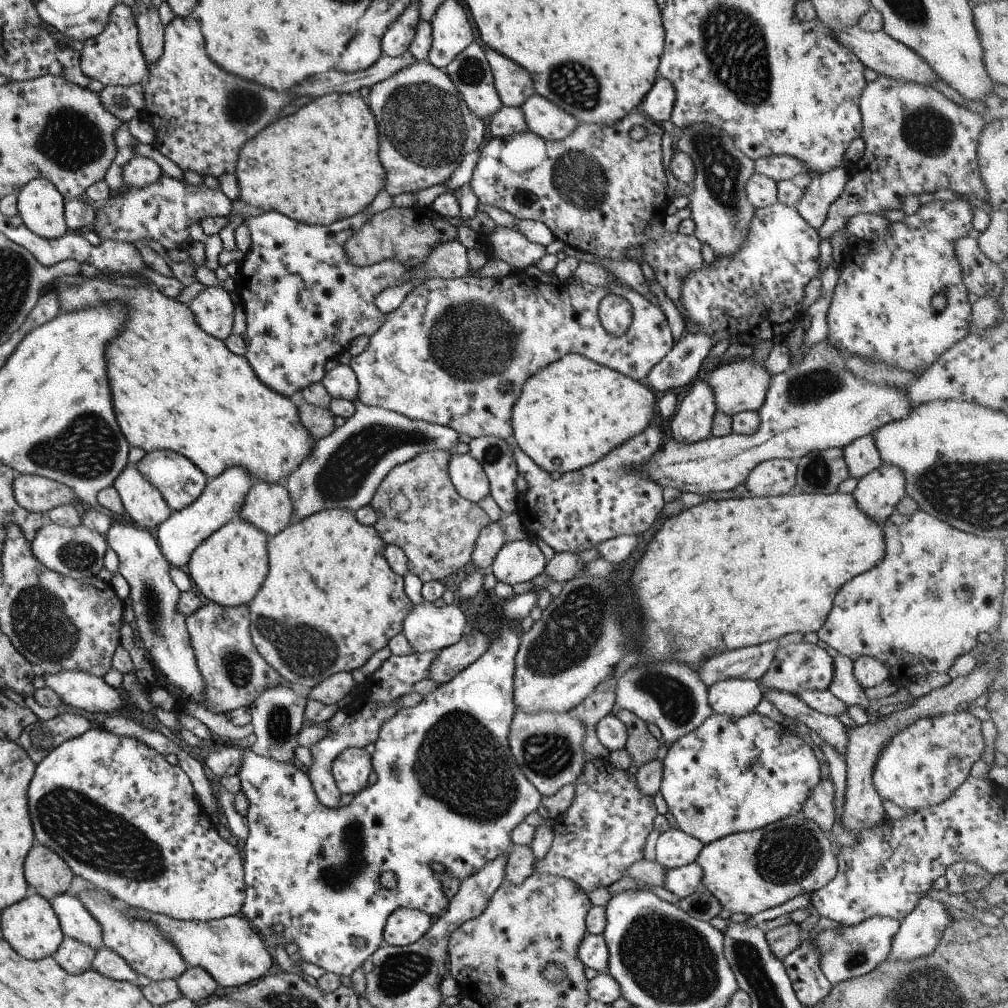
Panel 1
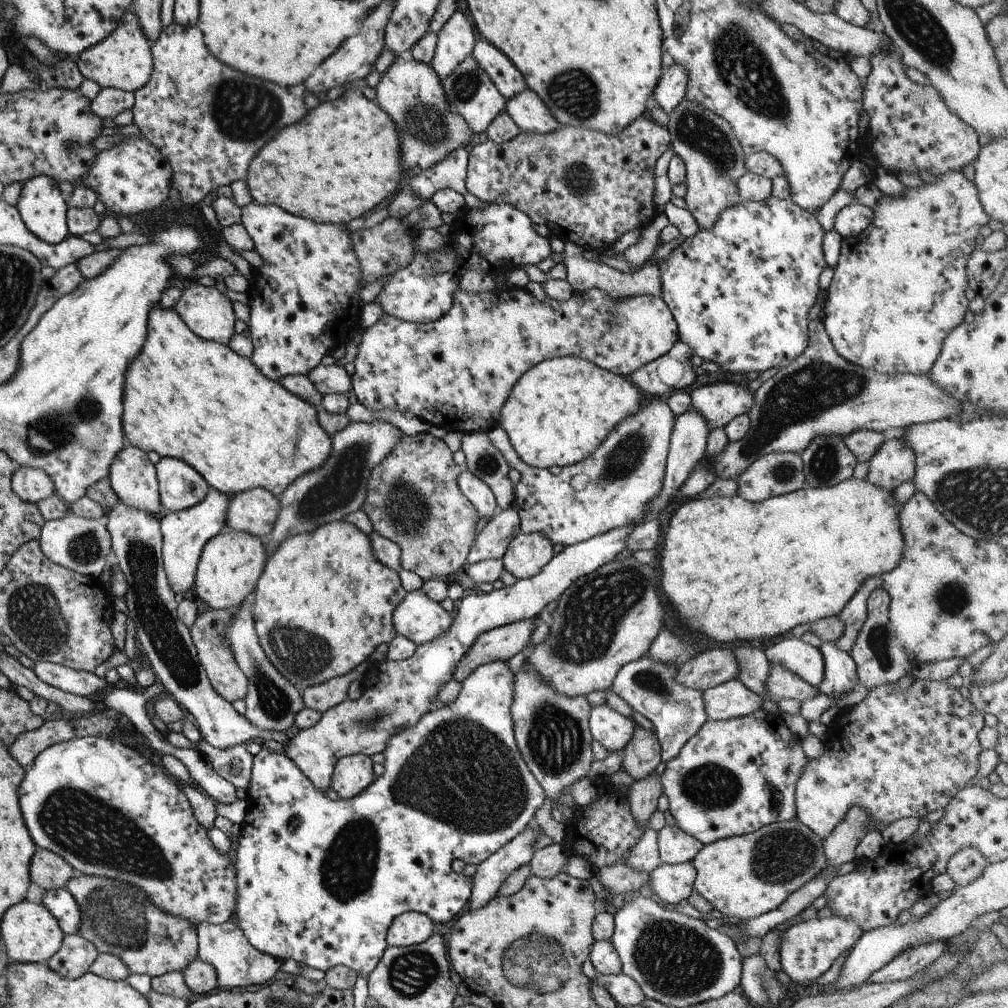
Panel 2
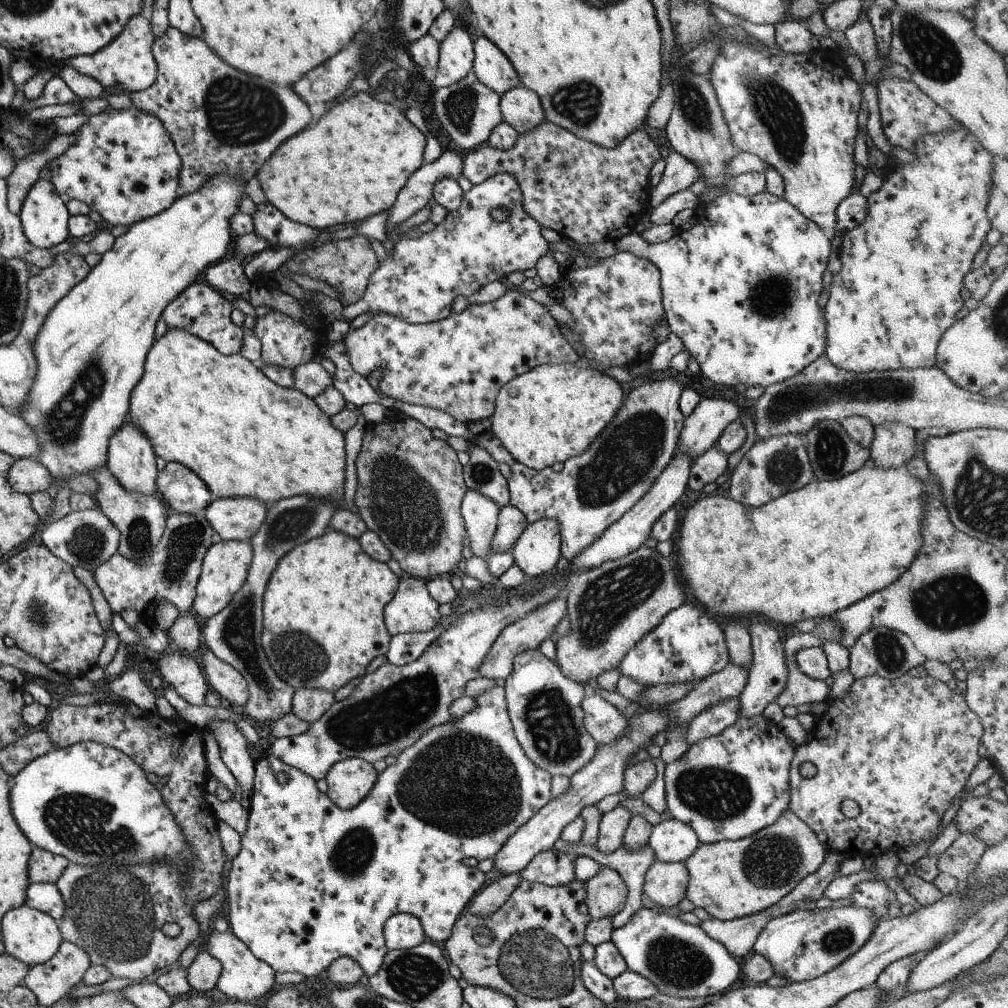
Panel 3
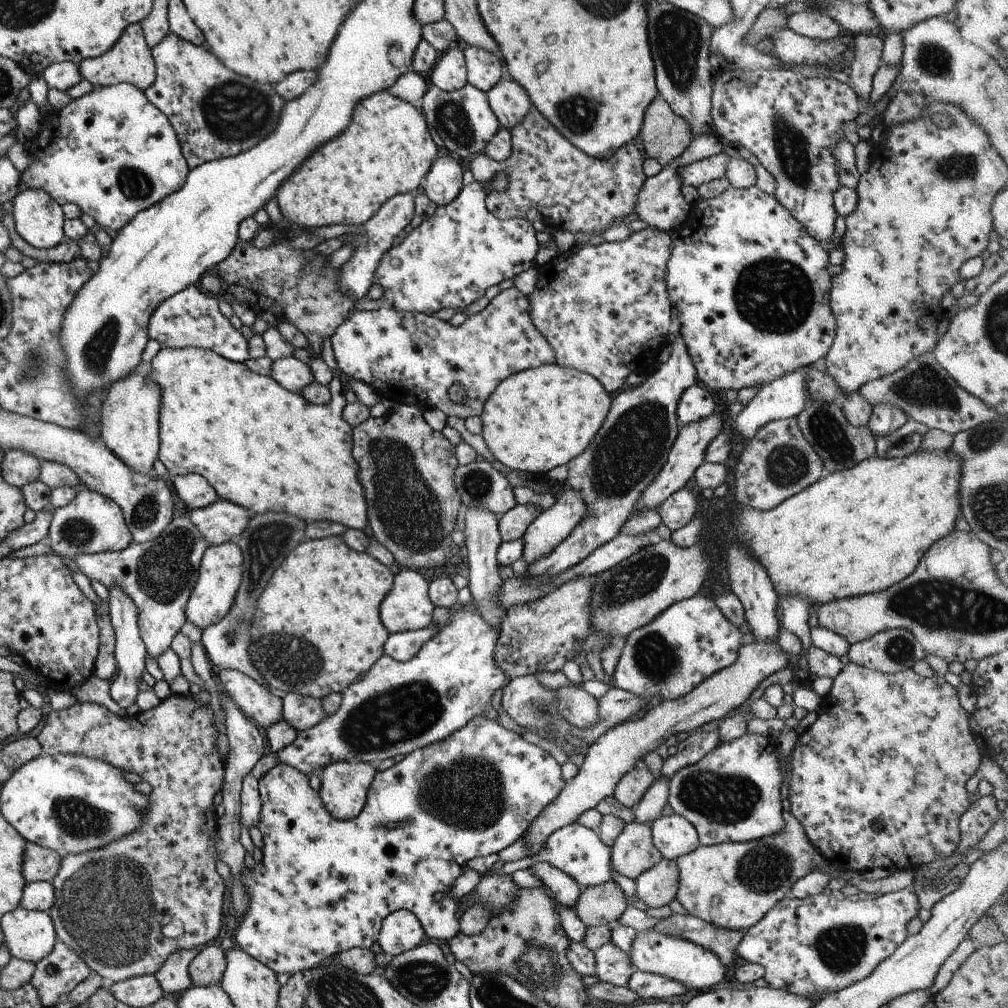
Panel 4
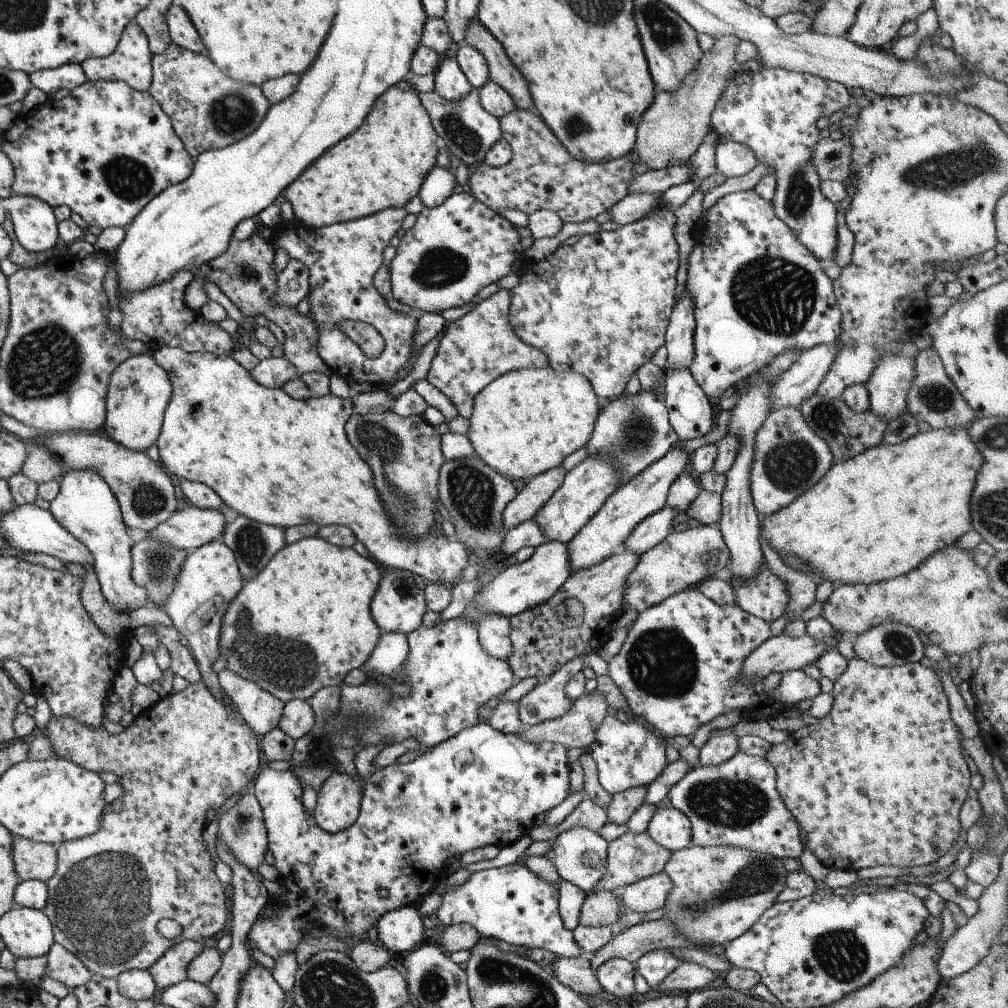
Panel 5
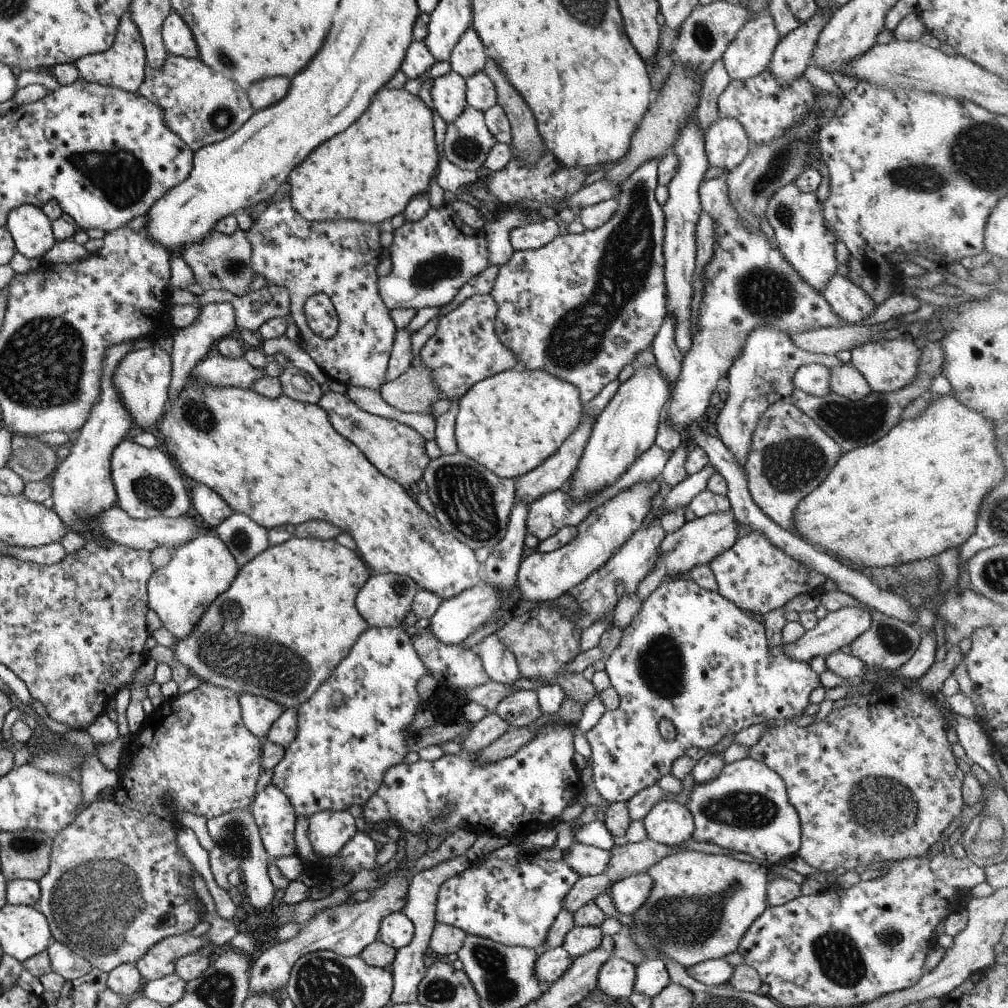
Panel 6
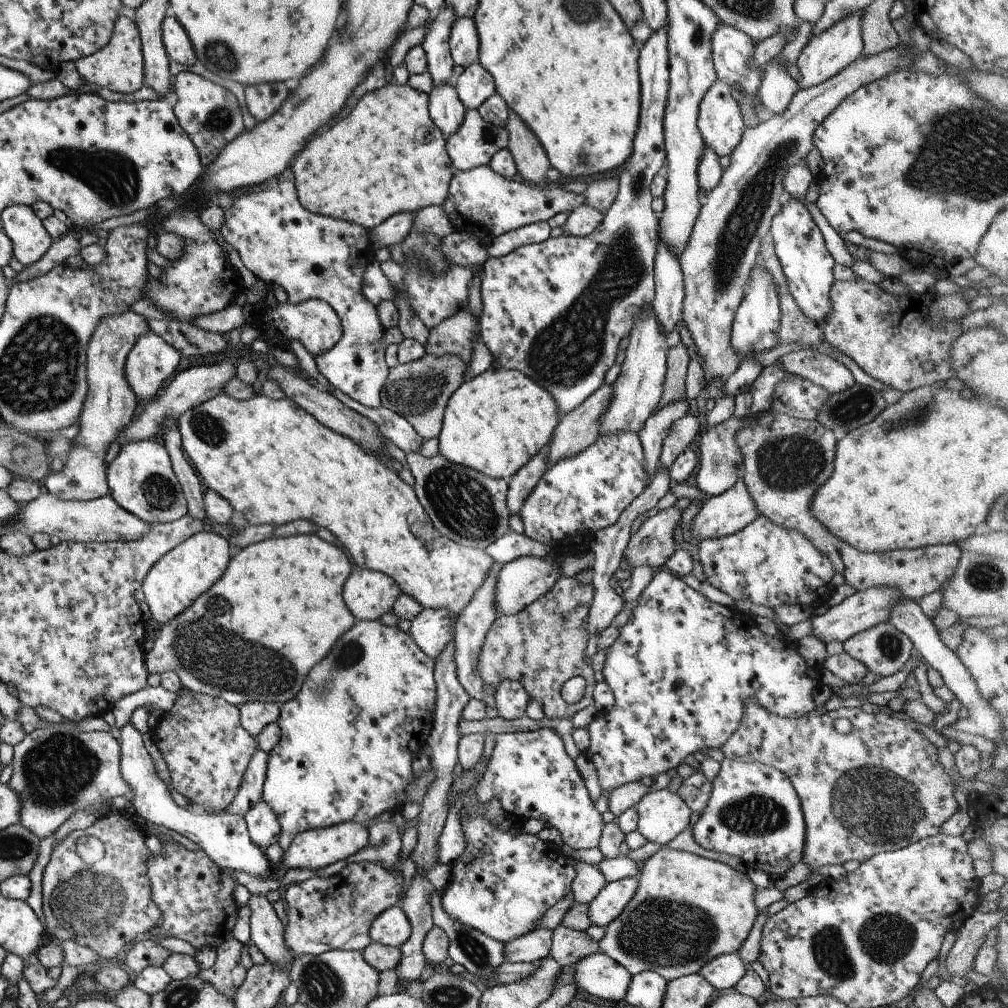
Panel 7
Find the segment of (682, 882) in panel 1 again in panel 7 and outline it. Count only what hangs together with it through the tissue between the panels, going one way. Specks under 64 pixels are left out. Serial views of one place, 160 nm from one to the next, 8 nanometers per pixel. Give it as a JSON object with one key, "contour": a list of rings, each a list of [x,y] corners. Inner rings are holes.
{"contour":[[[627,877],[618,881],[608,880],[598,895],[588,904],[591,925],[606,927],[617,918],[636,893],[637,878]]]}

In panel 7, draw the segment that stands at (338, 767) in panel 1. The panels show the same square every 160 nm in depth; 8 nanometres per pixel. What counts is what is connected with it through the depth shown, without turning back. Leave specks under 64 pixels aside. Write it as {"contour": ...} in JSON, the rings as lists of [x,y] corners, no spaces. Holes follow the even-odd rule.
{"contour":[[[341,821],[328,827],[307,829],[293,837],[288,844],[287,850],[283,851],[281,863],[291,870],[294,868],[312,868],[316,871],[333,864],[337,860],[343,860],[351,856],[355,851],[362,849],[368,844],[367,828],[355,821]]]}

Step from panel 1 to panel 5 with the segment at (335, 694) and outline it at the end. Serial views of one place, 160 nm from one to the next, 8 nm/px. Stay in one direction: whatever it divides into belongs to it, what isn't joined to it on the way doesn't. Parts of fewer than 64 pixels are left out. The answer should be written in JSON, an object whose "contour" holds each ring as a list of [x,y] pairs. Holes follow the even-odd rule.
{"contour":[[[291,699],[284,703],[277,727],[295,741],[311,730],[313,717],[313,711],[306,701]]]}

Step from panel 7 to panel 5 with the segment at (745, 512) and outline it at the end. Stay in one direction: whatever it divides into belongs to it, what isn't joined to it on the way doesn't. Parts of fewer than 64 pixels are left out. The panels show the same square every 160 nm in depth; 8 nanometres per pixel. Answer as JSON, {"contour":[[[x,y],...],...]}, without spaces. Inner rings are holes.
{"contour":[[[691,523],[683,532],[671,530],[661,542],[638,556],[622,588],[623,609],[631,608],[639,614],[672,594],[697,587],[703,579],[709,579],[717,570],[727,567],[729,560],[727,547],[716,524],[696,528]]]}

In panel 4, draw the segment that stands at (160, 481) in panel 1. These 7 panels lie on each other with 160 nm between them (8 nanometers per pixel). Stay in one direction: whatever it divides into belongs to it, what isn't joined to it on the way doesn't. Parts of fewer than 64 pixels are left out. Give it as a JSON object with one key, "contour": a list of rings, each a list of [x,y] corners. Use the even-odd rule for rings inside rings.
{"contour":[[[187,473],[171,477],[171,486],[179,500],[191,511],[213,504],[218,496],[200,474]]]}

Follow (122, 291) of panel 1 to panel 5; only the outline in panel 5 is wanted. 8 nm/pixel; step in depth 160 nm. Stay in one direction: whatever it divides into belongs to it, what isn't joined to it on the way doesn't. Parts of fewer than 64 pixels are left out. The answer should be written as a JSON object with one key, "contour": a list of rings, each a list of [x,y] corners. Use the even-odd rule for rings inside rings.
{"contour":[[[160,346],[157,348],[152,359],[160,366],[169,377],[171,385],[171,394],[168,403],[164,410],[162,423],[160,426],[160,433],[155,442],[158,448],[159,463],[163,465],[164,470],[177,476],[177,478],[184,478],[188,481],[197,481],[206,484],[221,500],[224,506],[229,506],[238,515],[243,515],[245,518],[254,520],[258,523],[266,525],[273,525],[276,527],[292,527],[295,524],[319,524],[319,526],[341,525],[350,528],[359,541],[369,551],[370,558],[377,560],[379,564],[395,568],[396,570],[409,571],[413,574],[418,574],[427,583],[443,583],[450,588],[460,582],[461,571],[467,566],[467,553],[469,550],[459,540],[454,538],[446,538],[441,532],[434,535],[433,532],[427,535],[422,535],[420,539],[409,539],[405,537],[400,531],[397,531],[390,520],[387,513],[383,510],[382,502],[379,500],[377,491],[372,483],[371,469],[366,462],[361,460],[357,451],[349,444],[347,440],[344,424],[352,413],[352,402],[350,399],[341,399],[332,393],[326,394],[322,397],[309,397],[307,400],[294,399],[283,392],[283,389],[270,389],[261,386],[258,382],[243,367],[239,367],[236,360],[230,356],[216,355],[213,353],[202,353],[193,351],[186,353],[177,347]]]}

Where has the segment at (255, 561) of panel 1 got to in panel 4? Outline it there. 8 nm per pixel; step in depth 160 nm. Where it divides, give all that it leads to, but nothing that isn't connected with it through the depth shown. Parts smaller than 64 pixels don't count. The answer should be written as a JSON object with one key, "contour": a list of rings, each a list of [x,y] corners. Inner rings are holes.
{"contour":[[[225,541],[218,545],[209,545],[202,554],[198,566],[198,577],[186,602],[184,610],[186,620],[203,630],[223,618],[231,608],[231,604],[233,604],[241,577],[241,549],[231,541]]]}

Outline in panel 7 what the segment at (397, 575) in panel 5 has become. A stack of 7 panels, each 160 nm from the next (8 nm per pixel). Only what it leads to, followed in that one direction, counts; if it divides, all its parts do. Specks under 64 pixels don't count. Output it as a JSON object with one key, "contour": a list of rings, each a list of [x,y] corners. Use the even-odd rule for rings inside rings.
{"contour":[[[352,566],[342,588],[342,599],[357,621],[377,621],[385,612],[392,612],[395,599],[401,594],[398,584],[386,574]]]}

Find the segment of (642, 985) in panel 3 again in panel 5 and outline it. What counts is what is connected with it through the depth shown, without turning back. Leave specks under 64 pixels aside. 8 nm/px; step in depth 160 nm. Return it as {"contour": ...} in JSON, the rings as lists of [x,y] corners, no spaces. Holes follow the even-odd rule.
{"contour":[[[681,963],[675,970],[665,976],[661,982],[658,982],[653,991],[688,994],[691,991],[705,989],[707,984],[718,975],[719,972],[712,972],[696,963]]]}

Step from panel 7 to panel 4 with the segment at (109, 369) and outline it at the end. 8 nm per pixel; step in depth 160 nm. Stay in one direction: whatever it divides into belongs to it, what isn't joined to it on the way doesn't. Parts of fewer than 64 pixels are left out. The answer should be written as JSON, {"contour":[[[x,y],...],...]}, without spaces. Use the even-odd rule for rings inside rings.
{"contour":[[[81,484],[77,488],[78,493],[71,499],[69,504],[53,511],[45,538],[45,542],[49,545],[52,552],[56,555],[73,559],[79,552],[120,551],[131,543],[131,535],[125,526],[120,506],[117,506],[111,499],[106,499],[99,493],[81,486]],[[118,587],[109,589],[108,615],[112,629],[114,630],[114,659],[116,662],[116,671],[113,678],[108,682],[108,693],[122,709],[131,706],[134,703],[137,691],[137,682],[141,680],[146,657],[146,648],[144,642],[138,633],[138,624],[136,621],[136,608],[128,595]]]}

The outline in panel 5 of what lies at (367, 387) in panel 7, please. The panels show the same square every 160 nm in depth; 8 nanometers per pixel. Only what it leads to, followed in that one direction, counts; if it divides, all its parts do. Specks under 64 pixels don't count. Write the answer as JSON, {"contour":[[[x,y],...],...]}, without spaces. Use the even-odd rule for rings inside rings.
{"contour":[[[389,207],[357,220],[319,228],[308,228],[295,219],[281,219],[269,229],[269,244],[274,250],[281,247],[290,259],[302,262],[308,270],[307,291],[311,296],[307,315],[316,322],[316,349],[329,372],[334,372],[345,382],[346,376],[353,376],[358,382],[383,388],[383,385],[398,378],[398,373],[414,354],[417,318],[412,313],[389,309],[372,285],[373,275],[383,262],[383,248],[389,245],[393,235],[401,233],[401,221],[406,214],[403,207]],[[338,320],[359,320],[371,324],[383,338],[383,350],[379,357],[367,358],[349,337],[338,330]]]}

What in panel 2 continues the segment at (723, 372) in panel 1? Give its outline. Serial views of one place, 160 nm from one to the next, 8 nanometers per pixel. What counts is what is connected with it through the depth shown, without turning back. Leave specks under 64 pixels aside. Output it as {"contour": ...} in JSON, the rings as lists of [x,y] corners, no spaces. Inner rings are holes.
{"contour":[[[749,378],[740,384],[715,382],[691,392],[691,407],[697,410],[701,420],[705,420],[707,430],[724,428],[733,418],[749,415],[754,408],[753,394],[747,390]]]}

